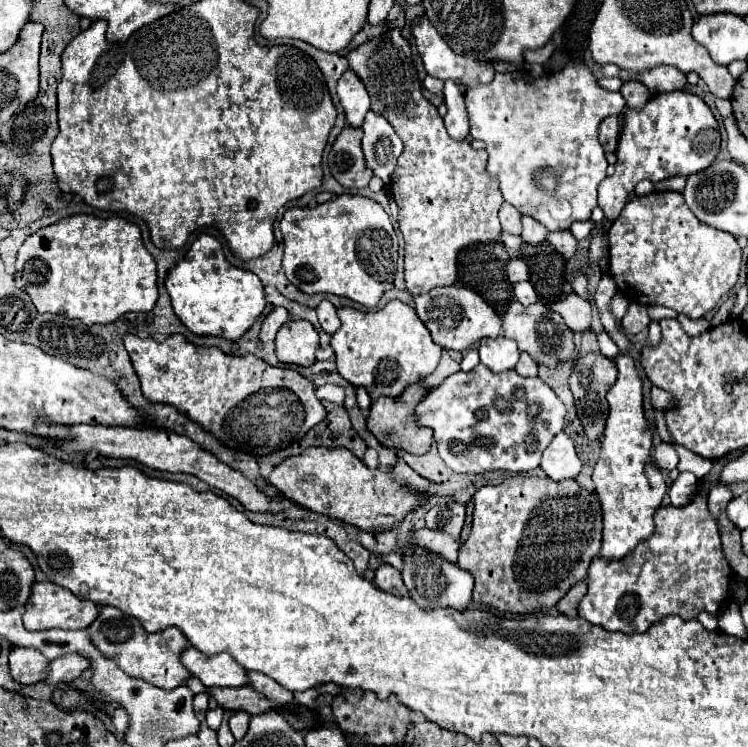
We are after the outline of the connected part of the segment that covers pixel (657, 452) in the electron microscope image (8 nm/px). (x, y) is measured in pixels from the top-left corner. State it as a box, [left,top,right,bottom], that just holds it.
[654,442,678,470]

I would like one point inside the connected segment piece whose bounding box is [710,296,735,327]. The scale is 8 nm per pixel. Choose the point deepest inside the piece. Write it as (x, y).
(722, 315)

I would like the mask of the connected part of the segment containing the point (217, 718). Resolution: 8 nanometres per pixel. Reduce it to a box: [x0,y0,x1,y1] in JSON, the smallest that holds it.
[206,706,224,730]

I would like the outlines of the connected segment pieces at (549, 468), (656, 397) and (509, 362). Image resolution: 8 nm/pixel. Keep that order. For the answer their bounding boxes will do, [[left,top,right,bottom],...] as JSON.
[[540,432,582,480],[650,386,674,412],[478,336,520,372]]

